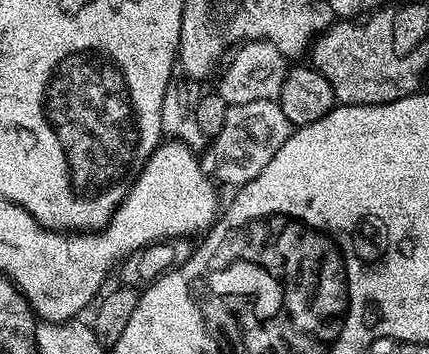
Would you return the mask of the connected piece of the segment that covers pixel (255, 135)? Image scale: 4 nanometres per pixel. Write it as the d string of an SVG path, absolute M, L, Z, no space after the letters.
M258 100L228 106L225 124L214 138L211 149L216 180L234 187L247 185L269 165L269 160L273 159L292 132L293 126L285 117L278 100Z

